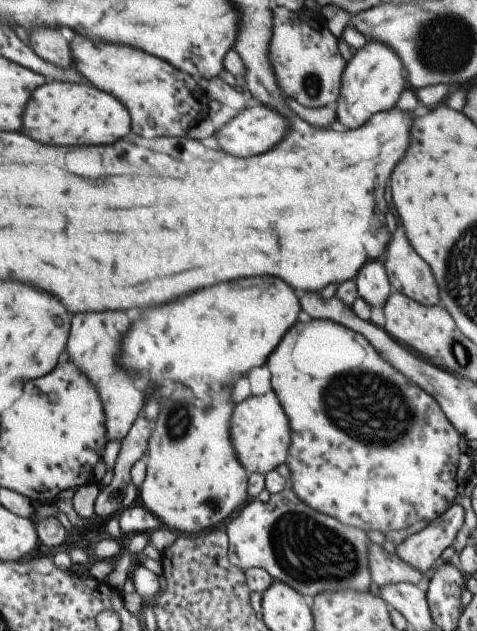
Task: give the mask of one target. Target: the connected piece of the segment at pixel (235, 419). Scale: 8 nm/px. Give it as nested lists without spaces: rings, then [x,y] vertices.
[[[271,389],[259,396],[248,396],[235,405],[231,413],[229,432],[233,450],[246,474],[265,474],[274,470],[280,463],[285,463],[291,433],[288,418]]]

